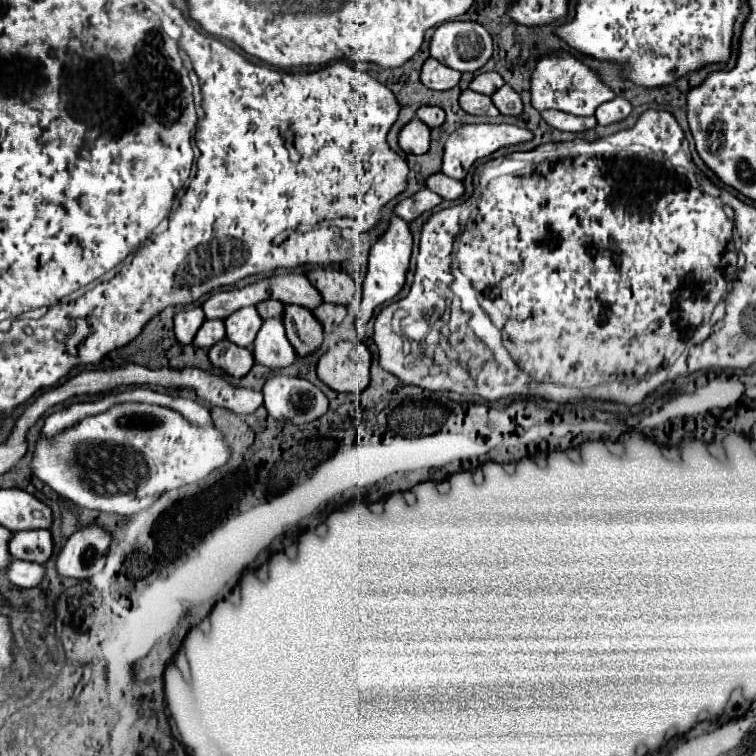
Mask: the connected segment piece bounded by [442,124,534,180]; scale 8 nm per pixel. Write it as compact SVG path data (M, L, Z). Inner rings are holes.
M464 124L460 130L450 134L450 138L448 138L446 146L444 146L442 172L446 176L450 176L450 178L464 180L474 162L494 154L500 148L508 148L508 146L516 146L516 144L522 144L522 142L530 142L532 138L534 138L534 134L530 134L530 130L514 126L514 124Z

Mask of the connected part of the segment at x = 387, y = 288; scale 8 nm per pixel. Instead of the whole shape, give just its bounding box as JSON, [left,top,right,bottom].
[356,218,412,334]

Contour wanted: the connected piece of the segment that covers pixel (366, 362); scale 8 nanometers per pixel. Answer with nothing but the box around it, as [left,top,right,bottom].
[318,342,372,396]

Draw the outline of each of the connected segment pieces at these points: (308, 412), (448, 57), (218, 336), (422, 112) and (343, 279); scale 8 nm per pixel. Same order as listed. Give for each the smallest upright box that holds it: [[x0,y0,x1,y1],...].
[[264,376,328,426],[430,20,492,72],[194,320,226,350],[418,106,446,128],[308,270,356,306]]

